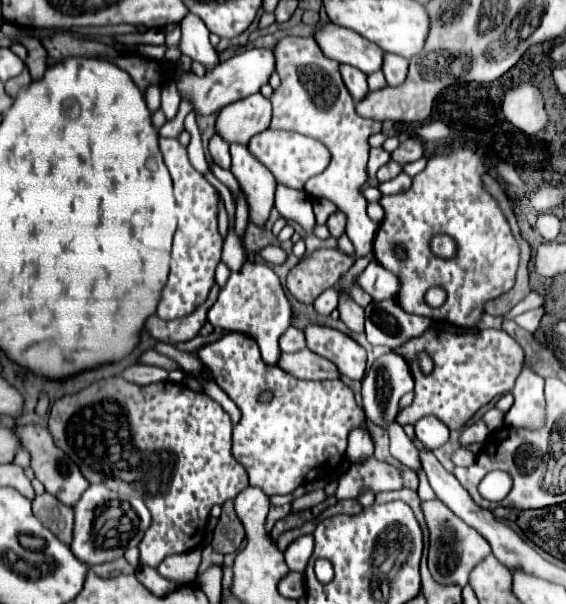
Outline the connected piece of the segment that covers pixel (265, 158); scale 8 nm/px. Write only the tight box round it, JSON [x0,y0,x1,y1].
[249,129,331,189]

